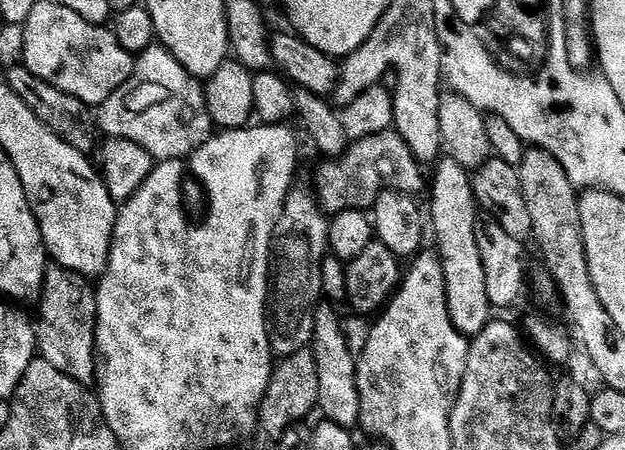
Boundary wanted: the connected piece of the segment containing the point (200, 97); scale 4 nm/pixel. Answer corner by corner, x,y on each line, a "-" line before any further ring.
157,43
148,46
143,53
137,54
134,74
104,104
97,106
96,125
101,132
103,129
107,133
107,138
128,139
144,147
144,151
148,151
158,163
189,158
190,154
196,152
212,136
212,122
206,106
203,82
188,71
184,71
178,60

